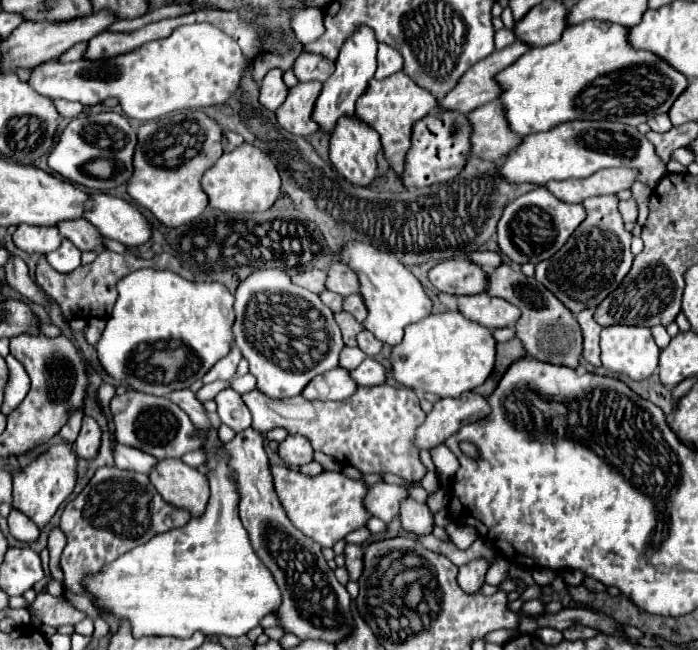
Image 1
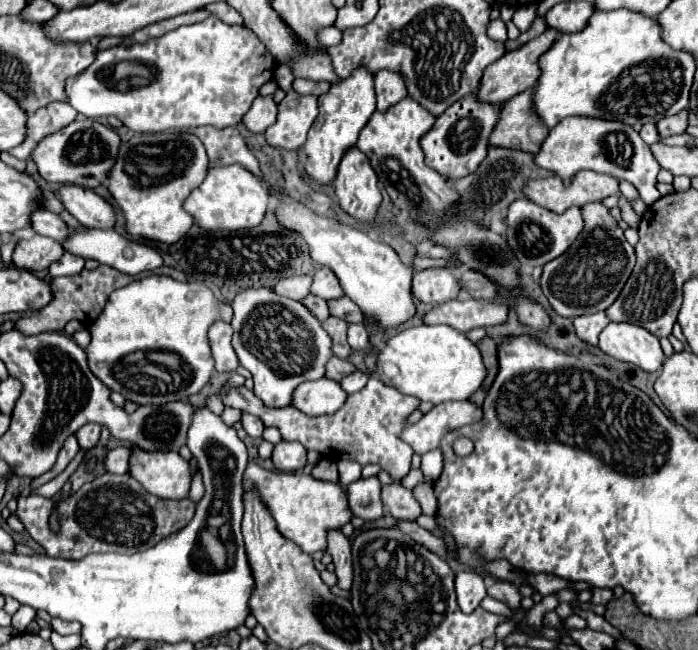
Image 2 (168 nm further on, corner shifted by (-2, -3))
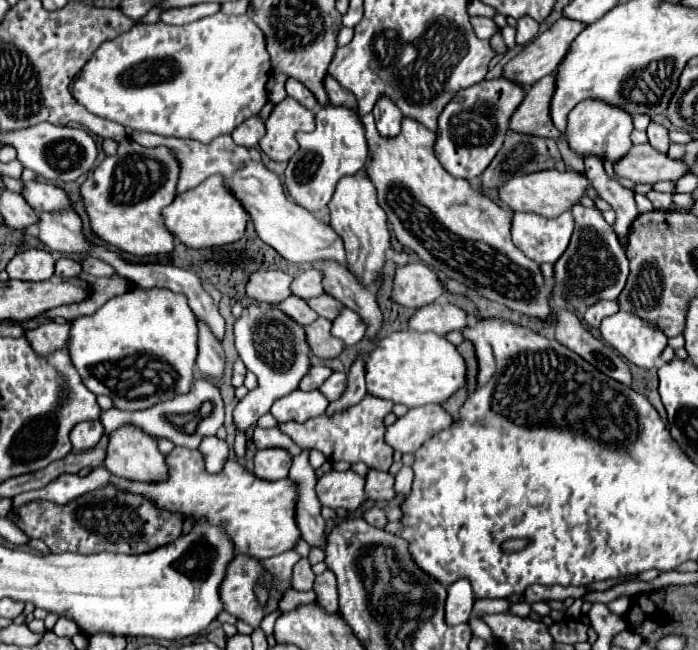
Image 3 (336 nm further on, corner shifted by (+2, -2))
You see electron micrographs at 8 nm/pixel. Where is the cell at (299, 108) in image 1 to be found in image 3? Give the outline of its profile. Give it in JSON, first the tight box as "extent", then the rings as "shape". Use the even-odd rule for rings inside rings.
{"extent":[260,96,314,162],"shape":[[[290,96],[274,106],[266,120],[266,136],[260,140],[260,150],[274,162],[288,162],[298,150],[296,132],[312,132],[314,114]]]}

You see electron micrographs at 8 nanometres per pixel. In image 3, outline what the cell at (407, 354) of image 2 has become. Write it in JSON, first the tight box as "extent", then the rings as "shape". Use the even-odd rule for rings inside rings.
{"extent":[366,332,466,408],"shape":[[[394,332],[378,342],[366,358],[366,394],[408,408],[440,404],[466,384],[466,364],[456,348],[434,332]]]}

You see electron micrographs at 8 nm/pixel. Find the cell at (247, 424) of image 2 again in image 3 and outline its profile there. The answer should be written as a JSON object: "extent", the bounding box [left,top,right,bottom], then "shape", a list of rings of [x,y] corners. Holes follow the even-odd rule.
{"extent":[252,426,302,456],"shape":[[[256,426],[252,442],[256,444],[258,450],[260,448],[284,448],[284,450],[290,450],[292,456],[300,454],[300,450],[302,450],[286,434],[282,434],[280,428],[260,428],[260,426]]]}

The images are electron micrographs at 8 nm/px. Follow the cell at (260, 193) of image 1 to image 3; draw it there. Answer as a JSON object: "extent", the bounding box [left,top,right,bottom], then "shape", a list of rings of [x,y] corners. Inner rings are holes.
{"extent":[162,176,248,250],"shape":[[[212,176],[204,180],[200,186],[174,198],[174,202],[164,208],[162,218],[166,230],[170,230],[170,234],[176,240],[180,240],[184,246],[194,250],[216,248],[238,242],[244,236],[244,228],[248,222],[246,210],[242,210],[240,202],[236,202],[236,198],[224,188],[220,176]]]}

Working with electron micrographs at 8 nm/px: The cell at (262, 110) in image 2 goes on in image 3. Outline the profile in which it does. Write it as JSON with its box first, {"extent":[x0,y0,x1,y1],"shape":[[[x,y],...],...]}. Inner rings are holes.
{"extent":[232,116,266,148],"shape":[[[254,116],[254,118],[248,118],[246,122],[242,122],[234,132],[232,132],[232,140],[238,144],[238,146],[246,146],[246,148],[256,148],[260,138],[266,134],[266,128],[264,128],[264,122]]]}

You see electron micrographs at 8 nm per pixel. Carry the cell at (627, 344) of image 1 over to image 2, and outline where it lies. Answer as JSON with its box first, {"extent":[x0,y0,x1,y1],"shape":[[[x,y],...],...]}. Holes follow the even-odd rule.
{"extent":[600,323,666,373],"shape":[[[608,323],[600,333],[600,349],[618,361],[638,365],[648,373],[660,371],[666,359],[658,337],[644,327],[630,323]]]}

